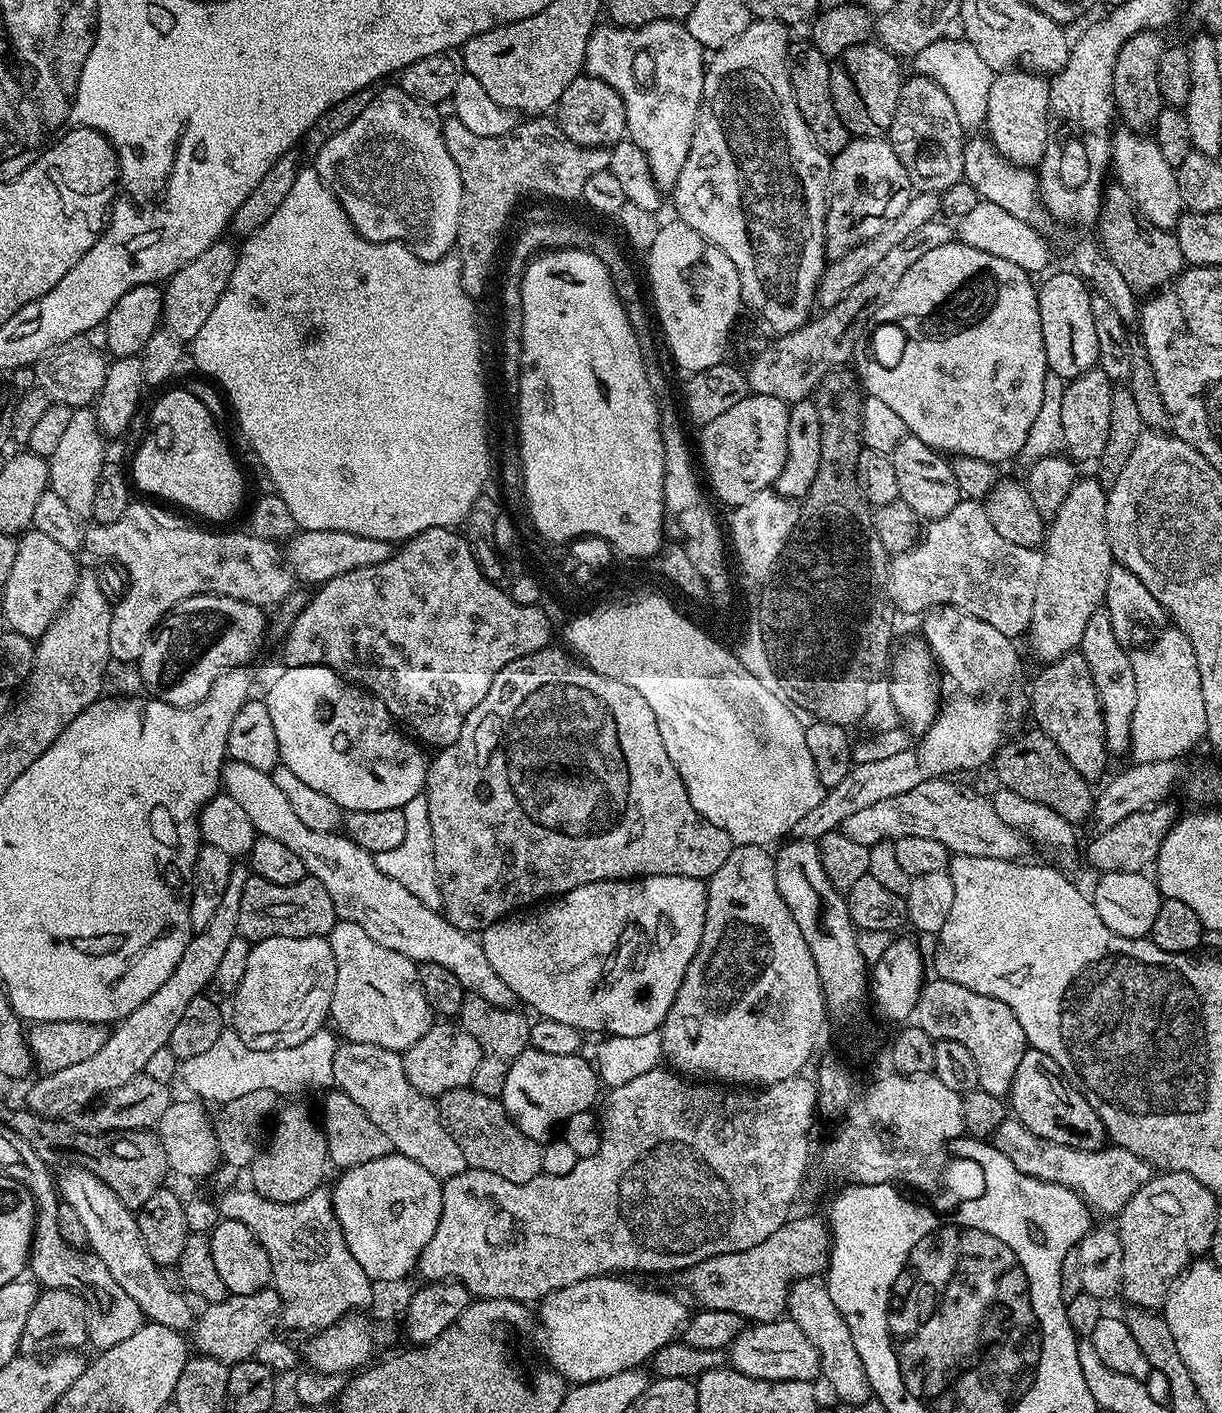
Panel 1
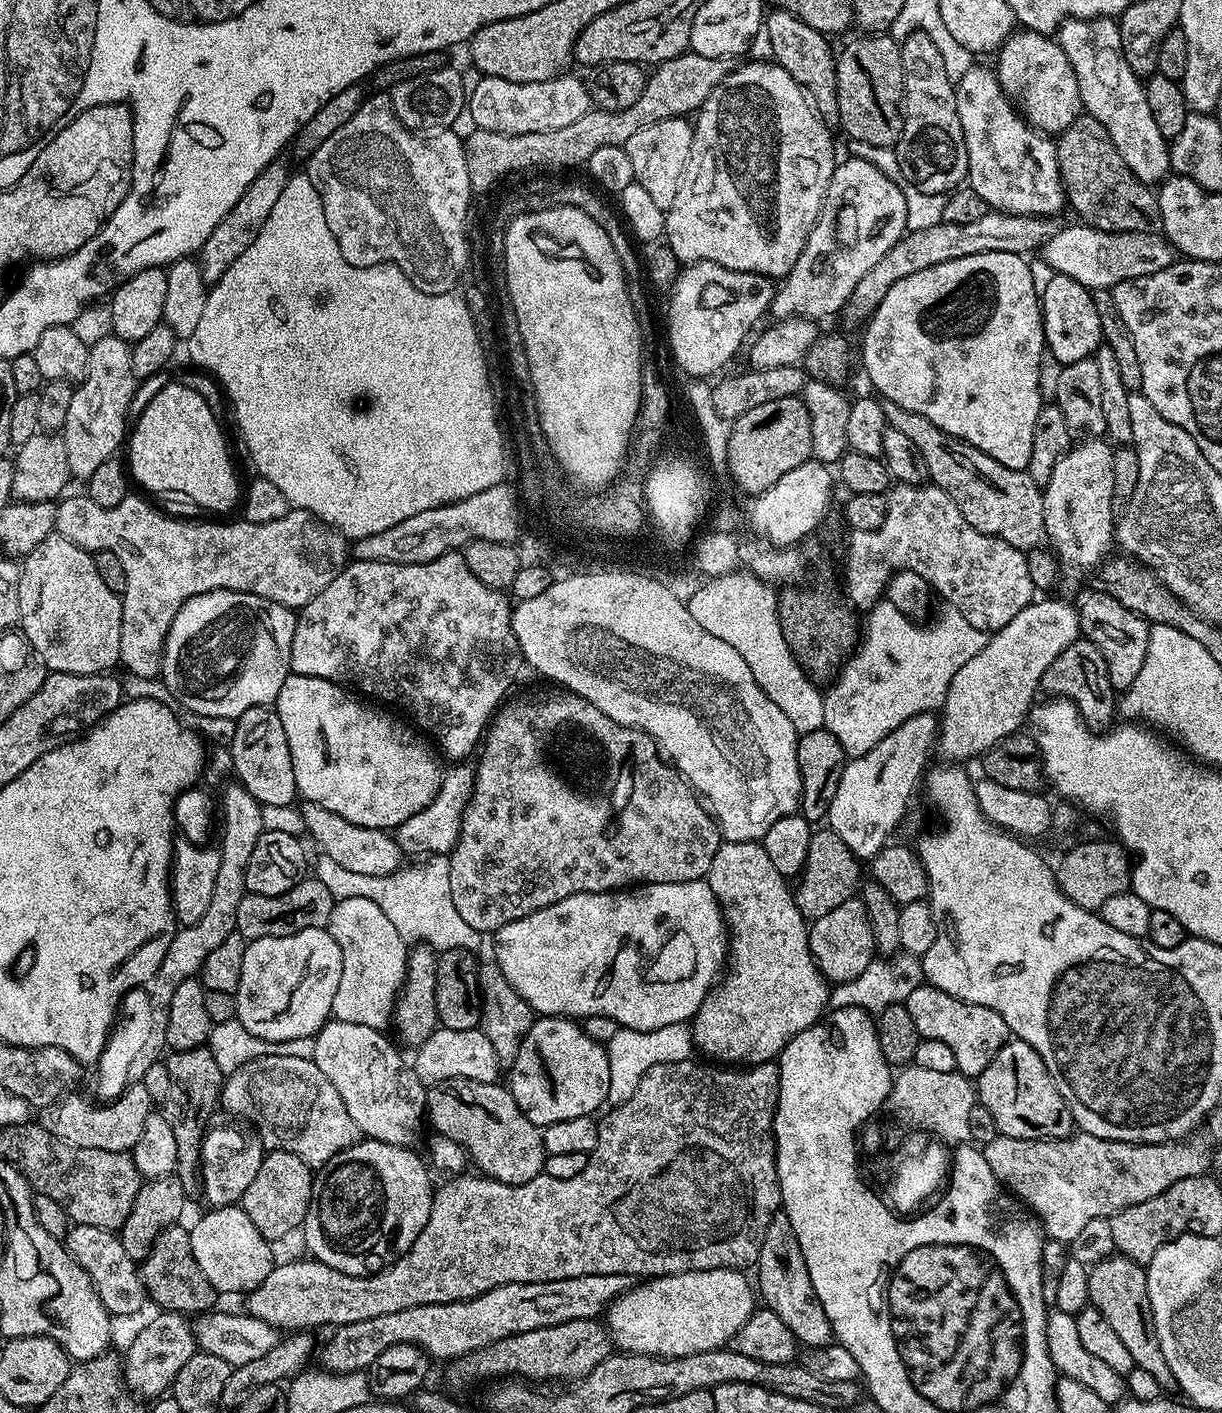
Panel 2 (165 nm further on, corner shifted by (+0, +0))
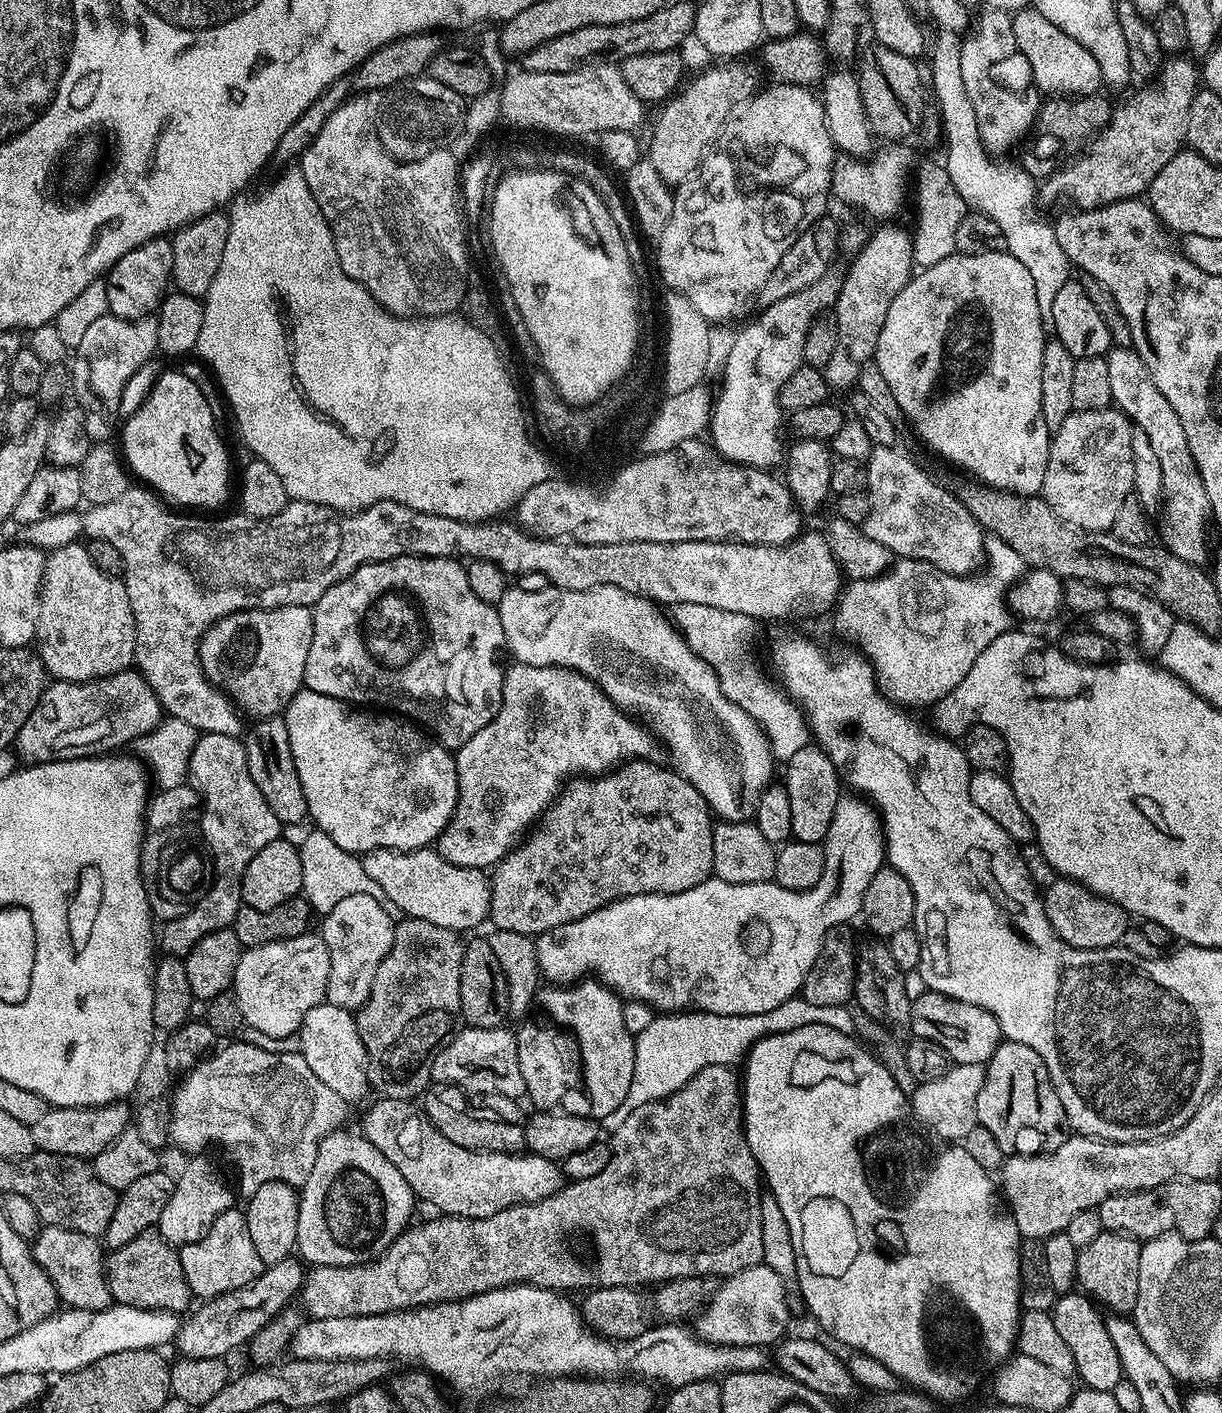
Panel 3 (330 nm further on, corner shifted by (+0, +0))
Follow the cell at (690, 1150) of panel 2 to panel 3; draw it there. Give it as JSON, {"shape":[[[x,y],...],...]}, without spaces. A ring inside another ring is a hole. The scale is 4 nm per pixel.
{"shape":[[[726,1064],[708,1066],[699,1072],[694,1079],[686,1082],[682,1090],[670,1094],[664,1100],[655,1100],[646,1106],[638,1106],[614,1130],[616,1136],[610,1140],[612,1157],[606,1162],[599,1174],[594,1178],[574,1180],[565,1183],[560,1191],[550,1198],[542,1198],[533,1204],[519,1204],[510,1206],[506,1210],[498,1210],[490,1218],[466,1218],[465,1216],[437,1215],[437,1220],[428,1220],[425,1224],[409,1227],[393,1242],[386,1252],[368,1261],[367,1264],[354,1266],[326,1266],[325,1264],[313,1267],[305,1275],[304,1286],[300,1290],[299,1299],[304,1300],[303,1311],[309,1317],[321,1320],[322,1318],[354,1318],[355,1316],[377,1316],[387,1312],[404,1312],[407,1308],[423,1308],[430,1304],[445,1304],[451,1300],[464,1300],[467,1296],[477,1296],[495,1288],[508,1288],[511,1284],[533,1284],[539,1288],[553,1290],[569,1290],[580,1288],[587,1278],[588,1272],[572,1256],[564,1256],[564,1248],[560,1243],[564,1240],[564,1232],[576,1232],[581,1228],[584,1232],[592,1232],[596,1239],[596,1284],[602,1288],[614,1286],[648,1286],[659,1285],[666,1280],[676,1280],[679,1276],[714,1276],[727,1278],[736,1272],[746,1270],[750,1266],[761,1263],[764,1259],[762,1250],[762,1210],[760,1209],[760,1194],[762,1191],[762,1177],[760,1167],[746,1138],[744,1137],[744,1101],[742,1099],[742,1080],[735,1067]]]}

